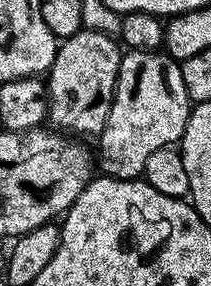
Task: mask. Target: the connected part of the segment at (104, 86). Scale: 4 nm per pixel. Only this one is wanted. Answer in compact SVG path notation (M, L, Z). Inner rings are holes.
M82 29L64 38L56 46L53 65L45 75L50 126L75 137L98 136L115 96L120 58L120 44L105 33Z

